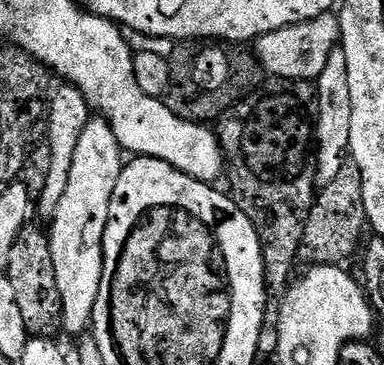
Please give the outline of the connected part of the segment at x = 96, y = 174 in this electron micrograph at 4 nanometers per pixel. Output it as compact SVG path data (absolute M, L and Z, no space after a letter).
M89 120L79 135L79 143L75 143L67 191L63 191L63 199L59 199L57 209L51 215L53 230L49 229L47 233L55 263L55 283L59 283L64 332L81 333L84 329L86 332L93 320L93 308L103 275L103 235L111 195L115 195L115 183L123 168L121 157L123 150L115 129L105 121Z

